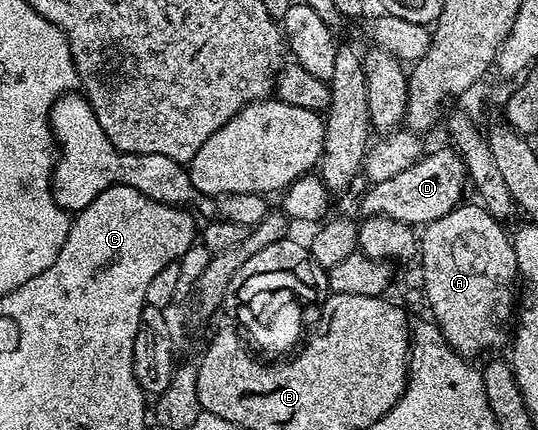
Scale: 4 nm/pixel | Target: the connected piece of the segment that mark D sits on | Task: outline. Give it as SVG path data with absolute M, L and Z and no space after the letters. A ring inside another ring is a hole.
M454 147L439 148L436 152L424 155L422 158L410 164L401 174L389 178L385 182L377 182L368 187L368 192L364 194L363 201L360 202L359 208L363 211L364 217L369 216L388 216L394 220L400 220L402 224L412 226L426 226L432 224L437 218L449 214L454 208L459 207L463 196L463 180L465 181L465 169L463 161L459 158L459 153Z

